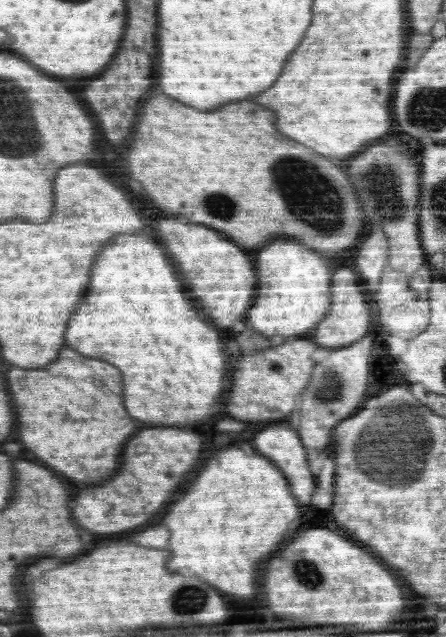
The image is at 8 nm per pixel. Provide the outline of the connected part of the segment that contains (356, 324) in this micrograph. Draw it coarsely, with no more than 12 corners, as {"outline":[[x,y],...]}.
{"outline":[[349,267],[335,271],[335,309],[308,337],[343,347],[365,337],[371,311]]}

